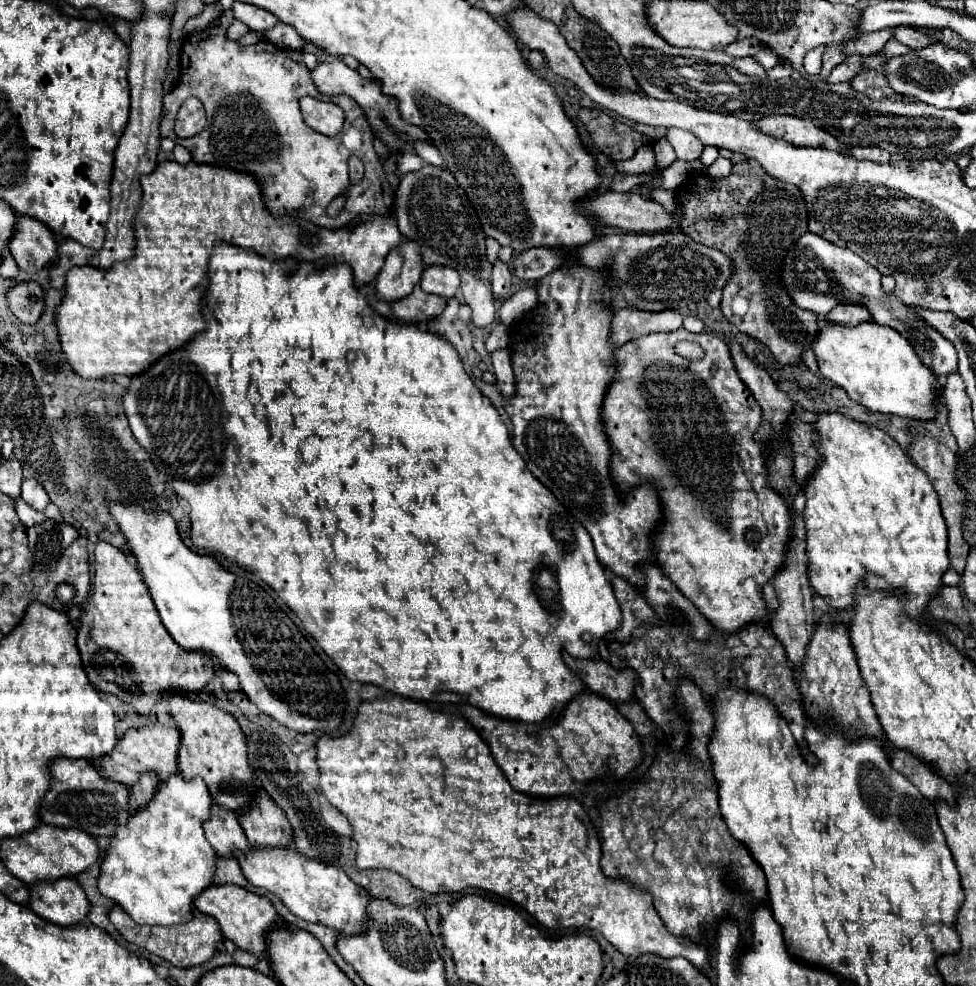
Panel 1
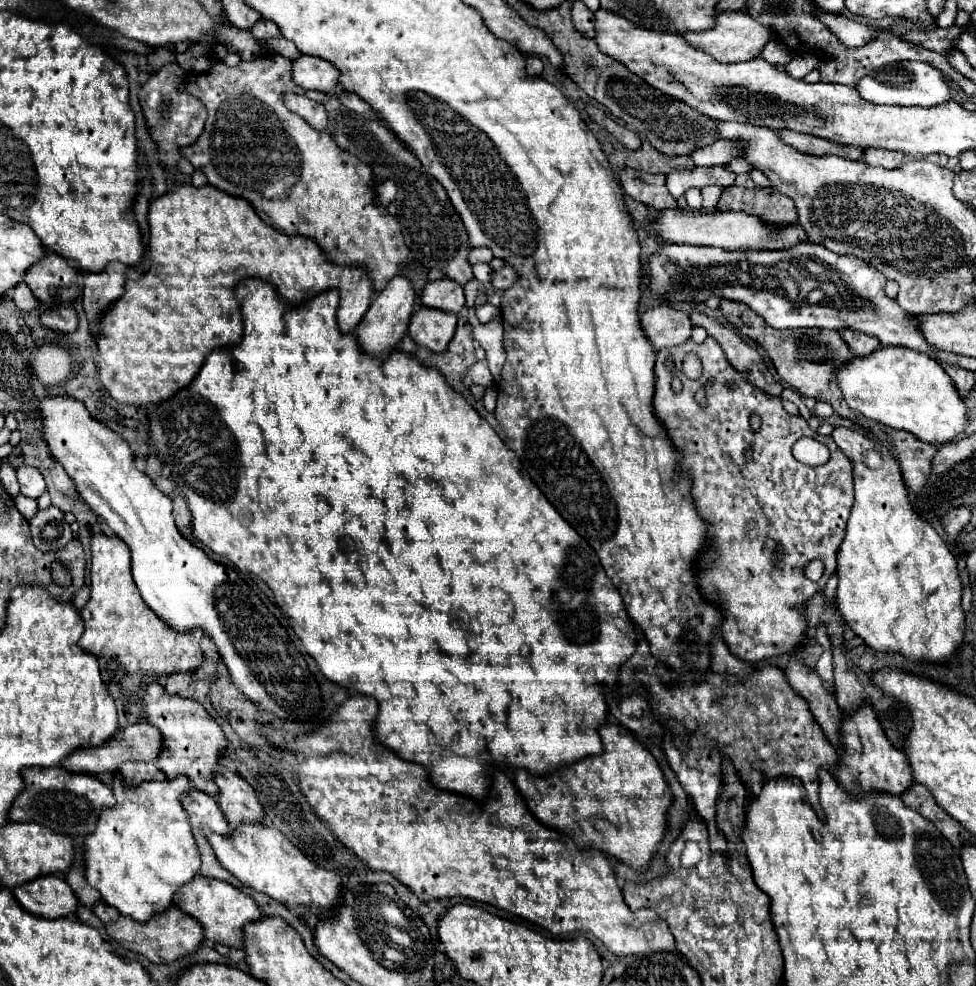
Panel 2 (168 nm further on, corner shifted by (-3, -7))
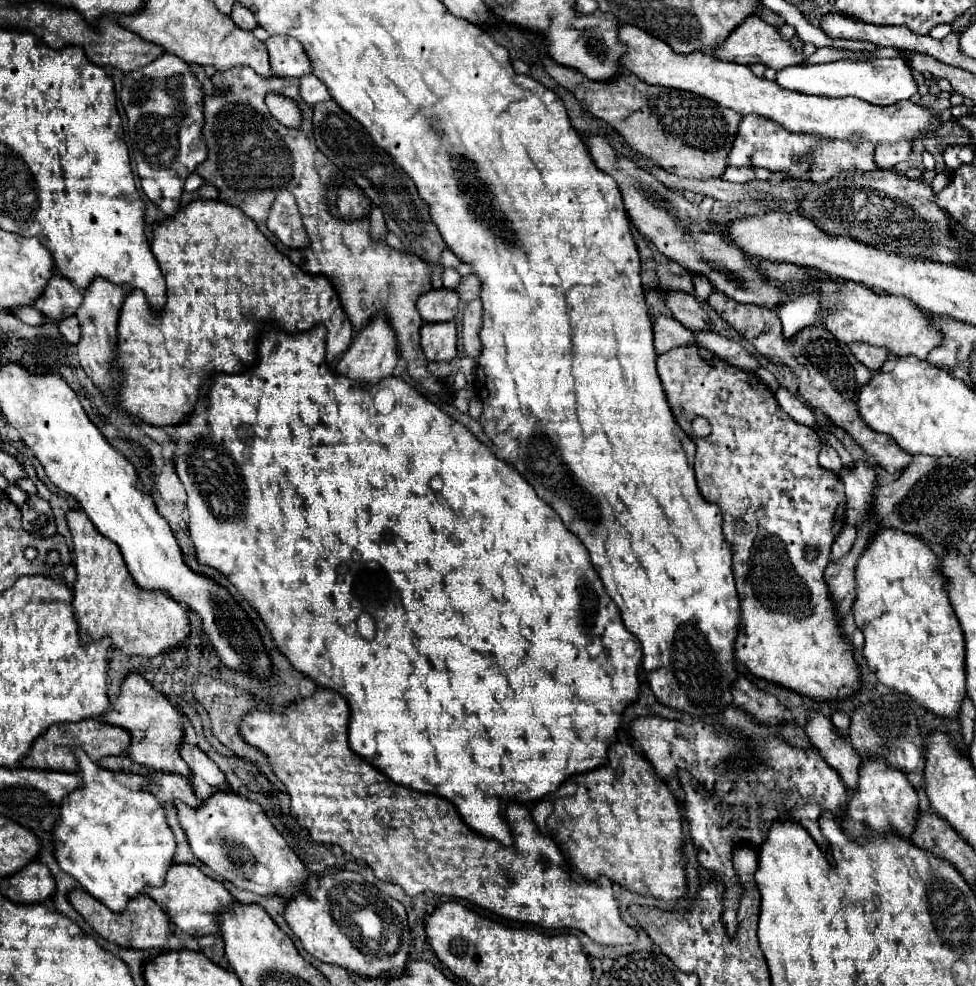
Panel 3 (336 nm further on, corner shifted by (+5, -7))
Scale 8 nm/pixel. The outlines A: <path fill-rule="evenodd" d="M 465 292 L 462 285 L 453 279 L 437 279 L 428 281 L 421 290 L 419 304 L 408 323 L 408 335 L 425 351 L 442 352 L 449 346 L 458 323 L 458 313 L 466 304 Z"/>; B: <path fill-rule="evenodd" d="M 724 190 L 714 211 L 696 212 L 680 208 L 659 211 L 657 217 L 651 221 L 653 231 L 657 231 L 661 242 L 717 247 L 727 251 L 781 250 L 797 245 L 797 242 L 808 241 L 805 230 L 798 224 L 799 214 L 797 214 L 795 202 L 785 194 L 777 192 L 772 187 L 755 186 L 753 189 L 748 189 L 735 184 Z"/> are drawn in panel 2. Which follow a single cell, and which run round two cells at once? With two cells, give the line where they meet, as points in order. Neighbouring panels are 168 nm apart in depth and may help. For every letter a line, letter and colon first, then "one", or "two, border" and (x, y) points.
A: two, border (419, 304), (422, 303), (426, 306), (457, 314)
B: two, border (716, 210), (746, 212), (756, 216), (772, 230), (783, 230), (786, 227), (798, 225)

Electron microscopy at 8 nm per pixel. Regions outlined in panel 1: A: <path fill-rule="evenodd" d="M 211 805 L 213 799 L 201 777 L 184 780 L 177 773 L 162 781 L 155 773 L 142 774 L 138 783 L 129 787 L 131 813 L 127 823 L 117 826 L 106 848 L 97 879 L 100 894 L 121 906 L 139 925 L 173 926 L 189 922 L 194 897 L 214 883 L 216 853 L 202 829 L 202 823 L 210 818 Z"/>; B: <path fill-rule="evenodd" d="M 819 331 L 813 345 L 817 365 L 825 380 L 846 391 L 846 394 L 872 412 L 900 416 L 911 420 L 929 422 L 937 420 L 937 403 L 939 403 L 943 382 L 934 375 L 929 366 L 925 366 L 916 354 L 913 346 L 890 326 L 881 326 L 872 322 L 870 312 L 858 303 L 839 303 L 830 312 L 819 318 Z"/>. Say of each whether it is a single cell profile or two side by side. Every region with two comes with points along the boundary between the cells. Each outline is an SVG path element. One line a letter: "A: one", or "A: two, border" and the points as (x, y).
A: two, border (160, 778), (157, 781), (152, 796), (146, 803), (131, 811)
B: two, border (821, 318), (846, 326), (856, 325), (861, 321), (870, 321)

